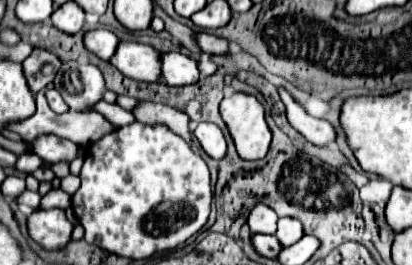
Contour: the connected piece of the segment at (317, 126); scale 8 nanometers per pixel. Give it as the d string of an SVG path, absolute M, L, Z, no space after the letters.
M278 87L278 93L280 93L282 103L286 105L288 123L290 123L298 133L302 133L310 143L320 145L320 147L334 143L334 131L332 131L332 125L330 125L328 121L310 117L310 115L292 99L292 95L290 95L284 87Z

